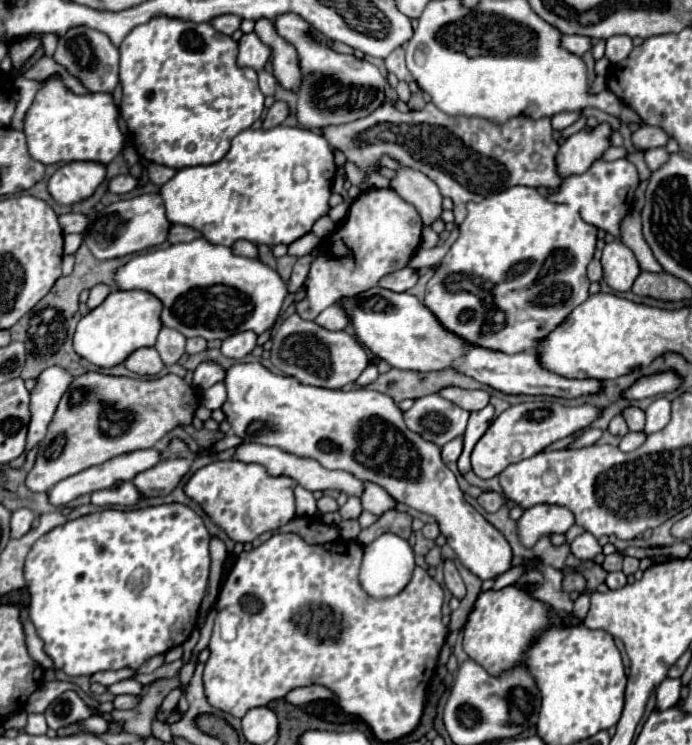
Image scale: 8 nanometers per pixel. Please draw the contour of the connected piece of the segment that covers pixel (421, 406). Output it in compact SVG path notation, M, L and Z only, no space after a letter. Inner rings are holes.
M426 395L414 401L404 413L404 421L414 433L442 447L464 433L468 415L466 409L442 399L440 395Z

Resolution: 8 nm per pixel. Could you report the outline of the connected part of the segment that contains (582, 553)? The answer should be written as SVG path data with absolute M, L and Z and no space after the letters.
M582 533L580 537L576 537L570 543L570 549L572 549L572 555L576 555L582 561L594 559L598 553L602 553L602 547L600 547L598 539L592 533Z

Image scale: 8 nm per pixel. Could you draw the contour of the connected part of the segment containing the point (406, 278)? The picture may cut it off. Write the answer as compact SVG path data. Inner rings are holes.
M400 269L400 271L394 271L386 277L382 277L380 281L380 287L388 289L388 291L396 291L396 293L404 293L408 289L412 289L414 285L418 283L418 271L416 269Z

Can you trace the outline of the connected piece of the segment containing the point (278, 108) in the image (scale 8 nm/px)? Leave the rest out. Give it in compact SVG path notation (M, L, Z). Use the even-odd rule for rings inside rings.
M276 101L276 103L268 109L268 113L266 113L266 117L264 117L264 121L262 121L262 129L272 129L272 127L280 125L286 117L288 117L288 107L286 107L286 103Z

